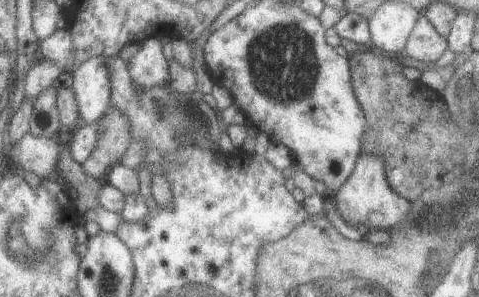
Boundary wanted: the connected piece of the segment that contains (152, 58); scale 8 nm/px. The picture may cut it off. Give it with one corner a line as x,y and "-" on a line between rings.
153,36
141,38
142,45
126,63
129,79
140,89
150,90
168,80
166,63
162,56
162,41

